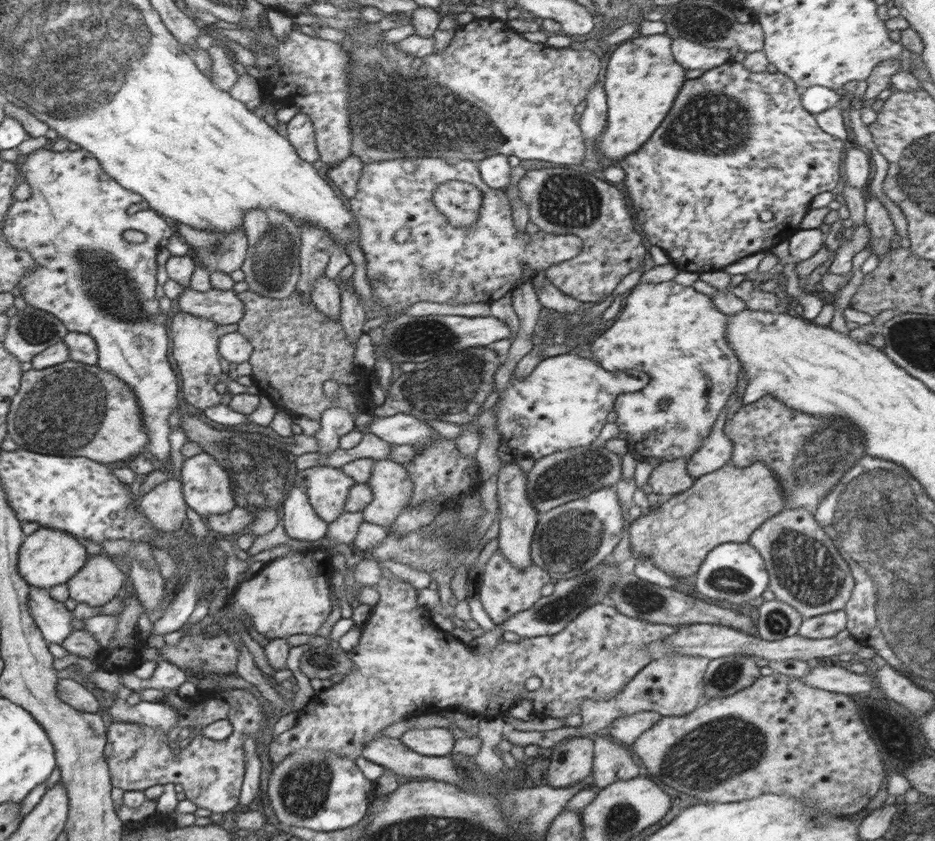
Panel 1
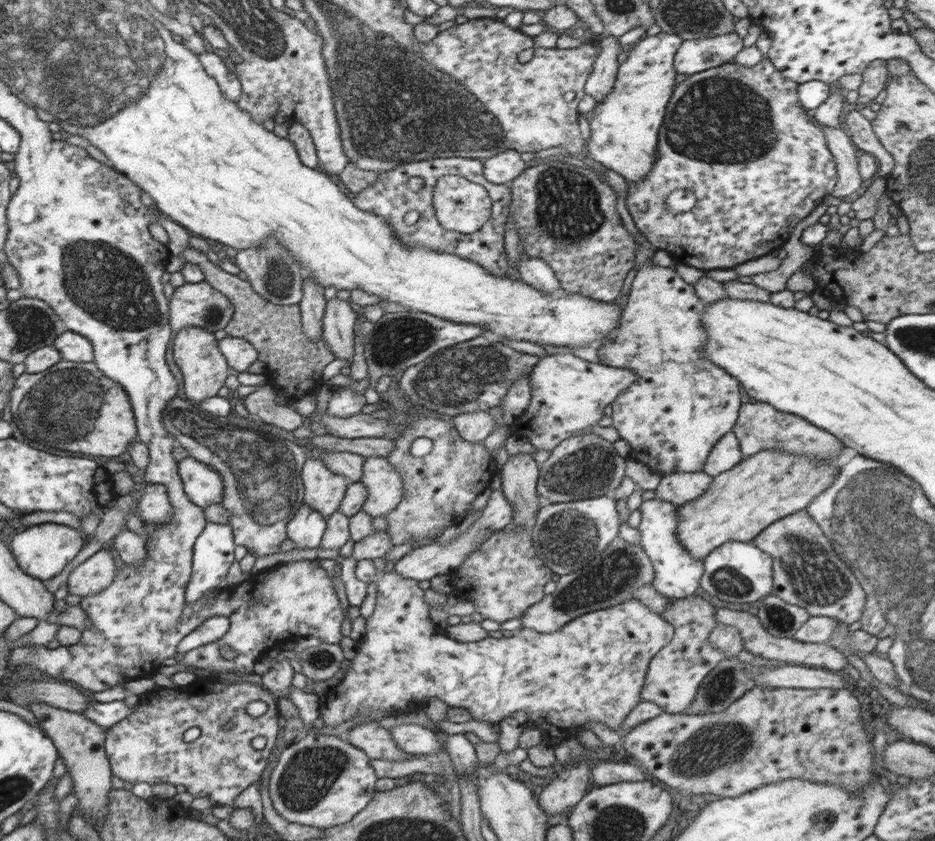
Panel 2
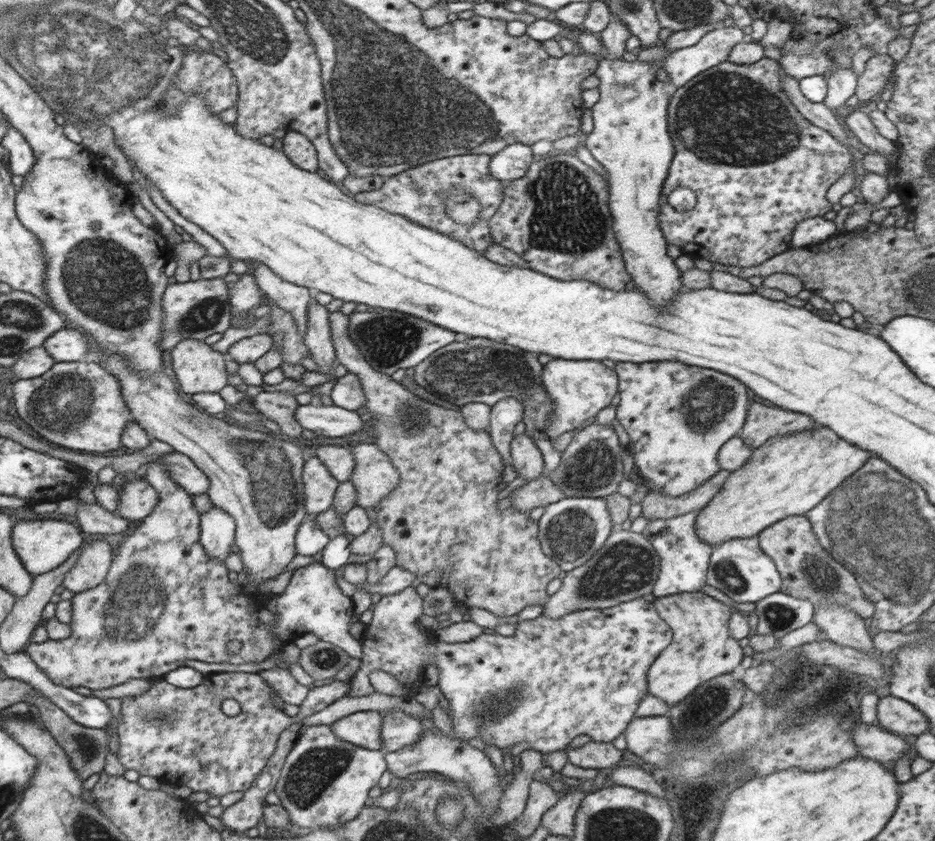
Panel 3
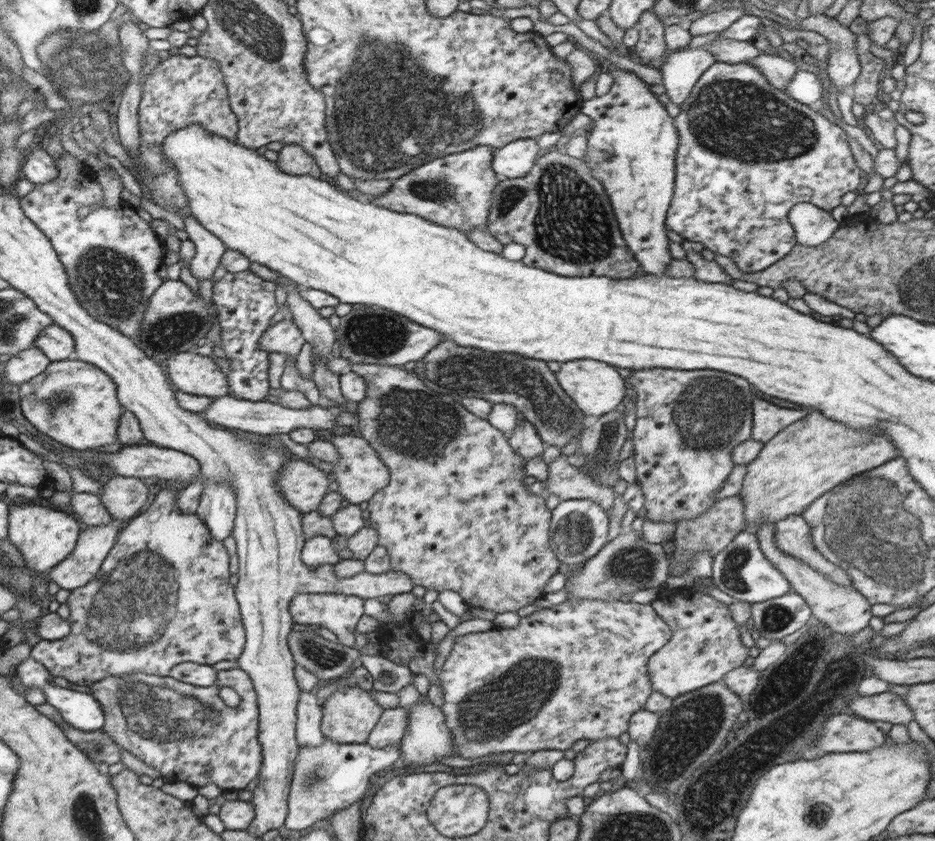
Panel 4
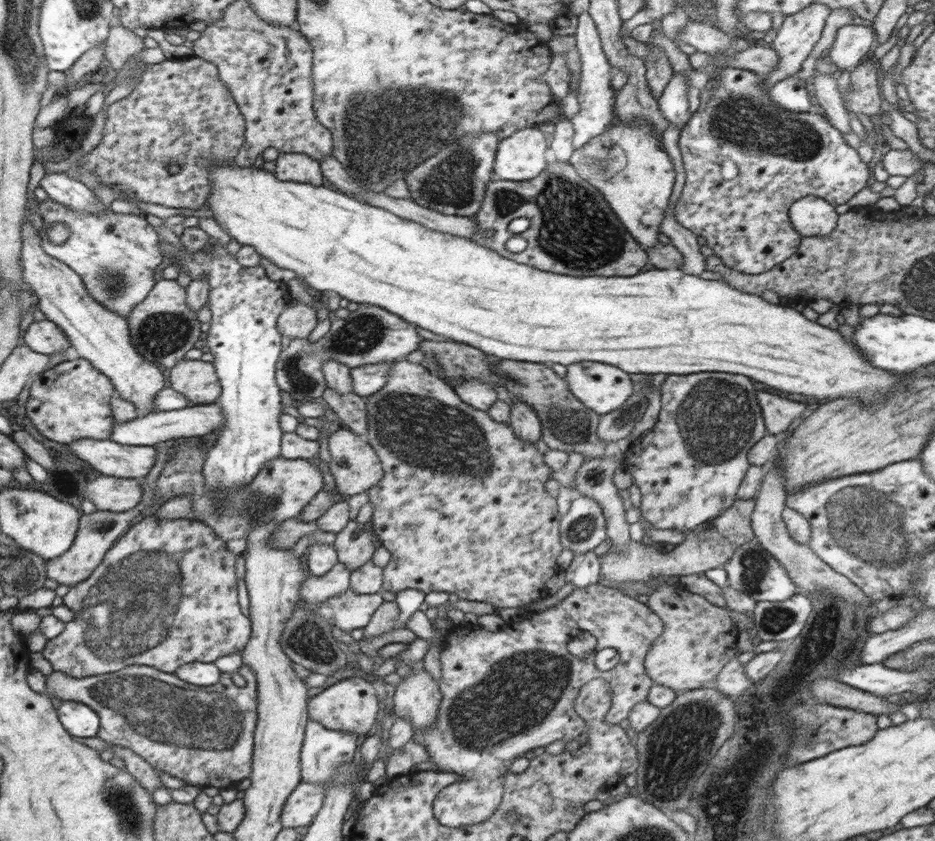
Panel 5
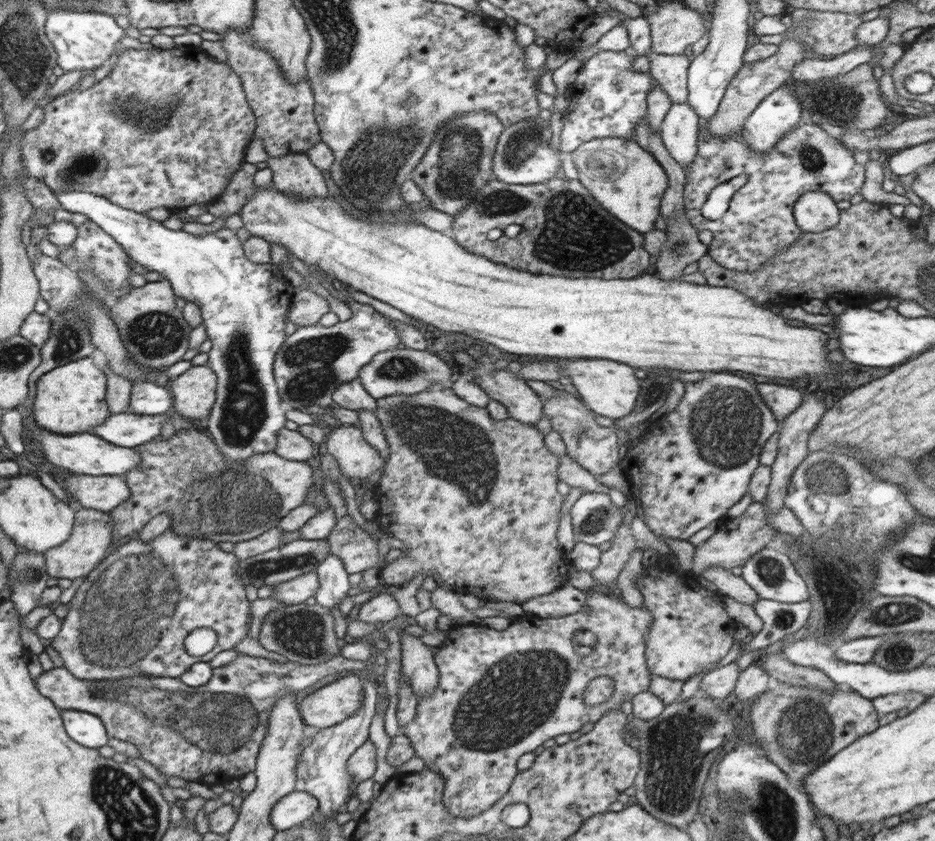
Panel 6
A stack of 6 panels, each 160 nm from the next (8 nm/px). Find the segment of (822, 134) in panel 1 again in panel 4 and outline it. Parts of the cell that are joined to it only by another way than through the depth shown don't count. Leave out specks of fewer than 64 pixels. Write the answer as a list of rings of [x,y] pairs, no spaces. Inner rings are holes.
[[[716,61],[710,68],[707,68],[699,81],[692,87],[690,94],[684,99],[679,106],[680,111],[674,118],[674,125],[679,134],[679,145],[677,155],[675,156],[676,168],[674,184],[674,193],[669,206],[665,225],[668,230],[680,234],[692,242],[700,242],[705,248],[711,250],[716,255],[727,256],[731,258],[742,272],[758,272],[778,262],[784,258],[797,244],[795,232],[791,228],[788,218],[789,210],[800,202],[810,202],[824,210],[832,211],[836,206],[840,206],[841,198],[847,192],[854,192],[860,184],[862,178],[862,169],[857,165],[853,152],[850,148],[850,140],[846,131],[836,123],[824,117],[824,111],[816,107],[808,106],[796,102],[790,95],[783,90],[774,88],[768,79],[762,74],[758,67],[750,63],[728,64],[727,62]],[[740,128],[750,128],[750,132],[742,132],[746,138],[746,144],[730,144],[732,142],[732,130],[734,134],[740,134]]]

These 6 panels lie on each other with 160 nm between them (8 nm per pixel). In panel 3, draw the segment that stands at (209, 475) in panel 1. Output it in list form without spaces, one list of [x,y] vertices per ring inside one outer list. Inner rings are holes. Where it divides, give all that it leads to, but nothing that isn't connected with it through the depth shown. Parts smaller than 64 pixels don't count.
[[[173,452],[155,462],[160,462],[188,494],[208,494],[211,488],[209,475],[198,468],[188,455]]]

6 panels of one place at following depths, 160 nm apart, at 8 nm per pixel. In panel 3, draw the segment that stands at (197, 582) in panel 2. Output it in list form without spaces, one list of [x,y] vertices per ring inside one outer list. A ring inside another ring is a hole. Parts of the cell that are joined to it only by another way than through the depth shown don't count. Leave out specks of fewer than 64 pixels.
[[[215,505],[209,512],[201,513],[201,542],[204,544],[205,553],[213,560],[228,558],[230,548],[234,544],[234,519]]]

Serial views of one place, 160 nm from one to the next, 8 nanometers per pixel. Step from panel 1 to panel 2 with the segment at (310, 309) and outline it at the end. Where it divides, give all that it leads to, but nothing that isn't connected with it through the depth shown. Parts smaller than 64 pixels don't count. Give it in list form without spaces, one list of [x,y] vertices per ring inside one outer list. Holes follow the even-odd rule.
[[[193,247],[186,248],[181,257],[190,263],[198,264],[204,273],[204,280],[233,302],[236,311],[223,329],[231,337],[248,339],[253,343],[257,349],[257,359],[266,363],[264,374],[270,379],[270,386],[283,393],[284,399],[299,399],[312,395],[323,382],[322,370],[335,356],[323,337],[311,340],[305,335],[299,305],[282,306],[261,299],[247,281],[224,272],[220,266],[216,267],[207,254]]]

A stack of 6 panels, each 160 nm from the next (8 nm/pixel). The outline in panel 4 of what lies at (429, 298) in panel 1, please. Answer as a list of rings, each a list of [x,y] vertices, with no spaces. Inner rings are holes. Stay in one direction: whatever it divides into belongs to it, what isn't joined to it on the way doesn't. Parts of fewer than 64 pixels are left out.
[[[476,146],[427,162],[394,180],[390,190],[371,202],[394,212],[421,216],[434,224],[456,228],[463,233],[471,232],[473,228],[485,230],[492,195],[500,182],[493,169],[494,152],[493,147]]]

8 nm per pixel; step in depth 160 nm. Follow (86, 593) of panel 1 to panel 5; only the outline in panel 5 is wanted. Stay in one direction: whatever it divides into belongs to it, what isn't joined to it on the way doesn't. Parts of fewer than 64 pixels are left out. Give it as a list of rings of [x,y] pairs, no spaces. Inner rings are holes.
[[[161,442],[156,444],[154,448],[156,448],[156,462],[148,475],[143,478],[141,485],[143,487],[143,494],[139,504],[134,508],[130,508],[130,510],[121,513],[97,510],[92,514],[83,515],[81,529],[77,531],[77,537],[73,542],[72,548],[63,554],[62,557],[53,558],[52,561],[45,561],[47,578],[56,580],[59,584],[66,584],[66,586],[70,587],[85,581],[97,569],[96,566],[100,566],[101,562],[108,556],[108,552],[110,548],[113,548],[114,542],[116,542],[118,538],[125,536],[126,531],[128,531],[128,526],[130,526],[130,522],[132,522],[136,516],[139,516],[144,508],[153,503],[156,480],[166,465],[169,443]]]

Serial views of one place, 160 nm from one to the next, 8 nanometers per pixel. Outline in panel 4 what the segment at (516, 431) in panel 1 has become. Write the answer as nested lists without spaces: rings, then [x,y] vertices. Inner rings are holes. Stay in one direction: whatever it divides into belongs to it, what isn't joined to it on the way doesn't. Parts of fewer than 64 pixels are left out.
[[[594,360],[568,361],[560,364],[560,370],[555,372],[558,385],[572,398],[578,409],[587,416],[603,416],[623,404],[626,399],[628,383],[616,371],[614,366]]]

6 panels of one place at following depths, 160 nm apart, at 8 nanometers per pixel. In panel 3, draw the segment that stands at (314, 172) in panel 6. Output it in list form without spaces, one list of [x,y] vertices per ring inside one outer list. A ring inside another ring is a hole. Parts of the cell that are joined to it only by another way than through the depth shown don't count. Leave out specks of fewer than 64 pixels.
[[[287,131],[283,143],[282,150],[298,168],[310,172],[318,170],[317,150],[305,134],[300,131]]]

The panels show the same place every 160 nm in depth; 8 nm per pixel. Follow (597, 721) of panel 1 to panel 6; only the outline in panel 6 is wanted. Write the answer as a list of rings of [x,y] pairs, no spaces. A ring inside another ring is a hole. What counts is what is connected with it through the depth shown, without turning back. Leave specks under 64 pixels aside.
[[[657,563],[646,567],[636,583],[643,596],[643,605],[655,618],[645,648],[647,668],[652,676],[686,681],[696,674],[710,673],[728,650],[737,646],[732,635],[739,624],[727,613],[724,596],[706,590],[695,577],[679,571],[676,565],[663,567]]]

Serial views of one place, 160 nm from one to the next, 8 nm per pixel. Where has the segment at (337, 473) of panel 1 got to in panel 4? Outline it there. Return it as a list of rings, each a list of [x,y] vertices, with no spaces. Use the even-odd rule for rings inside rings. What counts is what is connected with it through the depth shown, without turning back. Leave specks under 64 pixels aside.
[[[309,459],[290,460],[277,472],[279,491],[285,501],[295,506],[302,514],[316,511],[329,492],[330,475],[313,466]]]

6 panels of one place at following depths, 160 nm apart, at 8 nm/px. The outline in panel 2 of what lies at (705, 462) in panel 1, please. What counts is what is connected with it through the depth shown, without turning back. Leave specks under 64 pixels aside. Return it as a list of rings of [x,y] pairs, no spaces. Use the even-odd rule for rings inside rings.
[[[730,432],[724,434],[716,442],[716,446],[712,448],[712,452],[710,452],[710,456],[708,456],[708,460],[706,460],[702,471],[715,477],[721,472],[734,468],[742,460],[744,460],[744,457],[742,457],[742,452],[740,451],[737,435]]]

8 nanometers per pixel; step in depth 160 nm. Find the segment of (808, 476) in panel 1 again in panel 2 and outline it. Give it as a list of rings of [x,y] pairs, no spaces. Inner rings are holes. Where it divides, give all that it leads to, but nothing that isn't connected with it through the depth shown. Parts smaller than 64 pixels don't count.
[[[764,402],[745,403],[740,408],[740,414],[732,433],[737,435],[740,451],[744,459],[753,456],[764,449],[784,451],[792,455],[802,455],[808,459],[832,461],[842,452],[843,444],[839,438],[813,426],[804,418],[775,410],[770,404]]]

